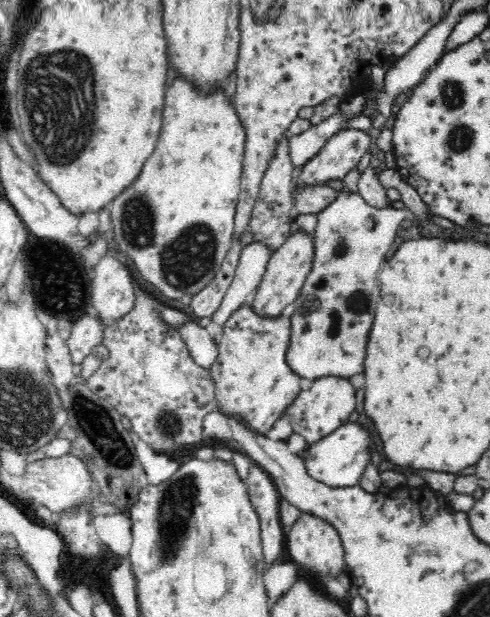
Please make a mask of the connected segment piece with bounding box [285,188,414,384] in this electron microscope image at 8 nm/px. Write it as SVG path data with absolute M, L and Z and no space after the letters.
M346 188L337 192L337 200L316 216L312 272L289 310L291 335L285 358L306 384L324 376L349 379L364 372L368 334L380 298L379 271L400 222L414 217L408 209L374 208Z

